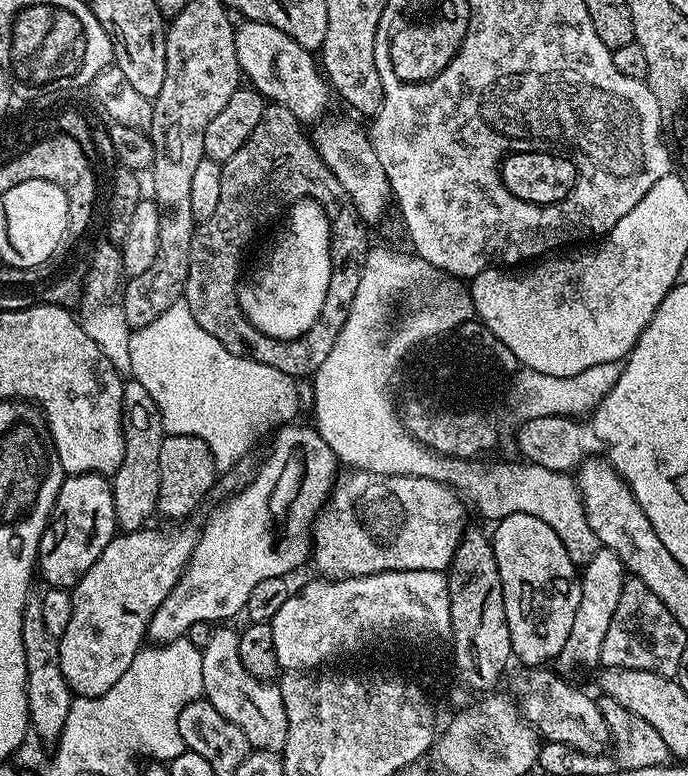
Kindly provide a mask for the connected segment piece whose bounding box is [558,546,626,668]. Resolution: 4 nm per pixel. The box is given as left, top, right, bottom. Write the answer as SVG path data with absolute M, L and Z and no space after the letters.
M600 547L598 554L583 565L580 572L580 597L578 598L578 614L574 614L574 630L570 630L570 638L566 638L566 646L562 646L558 664L564 668L592 668L600 664L603 638L610 627L614 610L618 607L626 579L624 563L614 554L614 550Z

